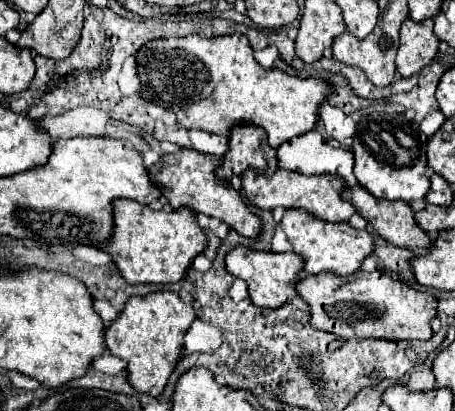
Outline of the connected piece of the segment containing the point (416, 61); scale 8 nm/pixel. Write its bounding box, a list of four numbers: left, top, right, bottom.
[397,19,439,77]

